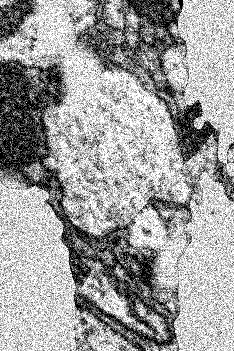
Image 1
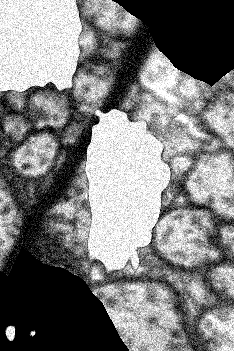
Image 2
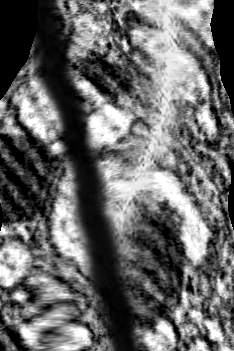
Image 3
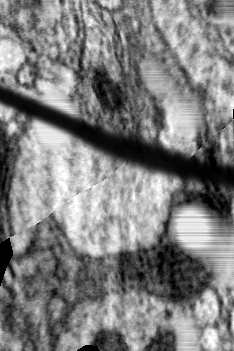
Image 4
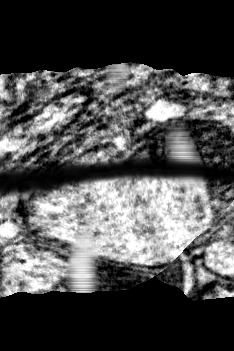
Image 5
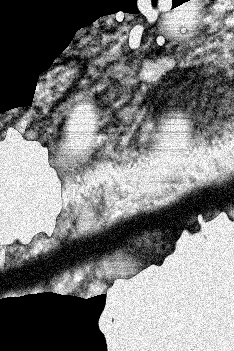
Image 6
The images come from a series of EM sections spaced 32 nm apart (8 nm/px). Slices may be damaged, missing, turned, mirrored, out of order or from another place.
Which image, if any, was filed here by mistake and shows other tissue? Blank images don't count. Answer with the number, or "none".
2

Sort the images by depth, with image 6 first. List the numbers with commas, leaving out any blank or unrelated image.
6, 5, 4, 3, 1

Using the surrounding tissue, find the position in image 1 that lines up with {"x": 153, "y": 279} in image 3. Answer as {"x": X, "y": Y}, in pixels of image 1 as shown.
{"x": 0, "y": 116}

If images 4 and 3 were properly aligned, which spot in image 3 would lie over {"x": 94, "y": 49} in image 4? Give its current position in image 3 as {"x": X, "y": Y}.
{"x": 87, "y": 42}

